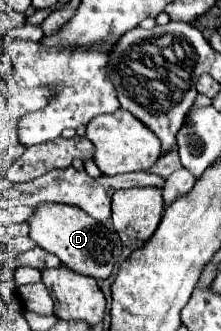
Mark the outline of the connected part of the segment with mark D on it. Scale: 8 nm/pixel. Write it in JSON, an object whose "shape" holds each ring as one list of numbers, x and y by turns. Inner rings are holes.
{"shape":[[41,205,35,209,35,215,27,223,31,227,29,237,45,251,57,255,65,267,79,275,107,279,113,273,117,259,121,257,121,239,117,231,113,231,113,227,109,225,89,219,89,215,85,215,85,211,81,211,79,207]]}

